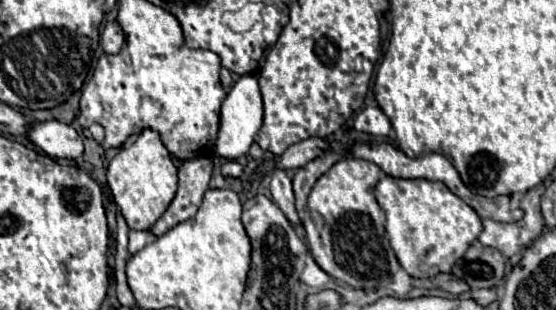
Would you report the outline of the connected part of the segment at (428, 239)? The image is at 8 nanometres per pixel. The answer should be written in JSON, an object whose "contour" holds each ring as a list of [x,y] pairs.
{"contour":[[[385,175],[375,187],[375,197],[387,215],[385,229],[387,229],[391,249],[395,251],[399,265],[411,277],[435,277],[437,273],[451,271],[453,263],[463,257],[467,247],[479,237],[479,233],[483,229],[479,215],[467,203],[463,203],[463,199],[459,199],[455,193],[451,193],[445,183],[439,183],[439,181],[395,179],[395,177]]]}

